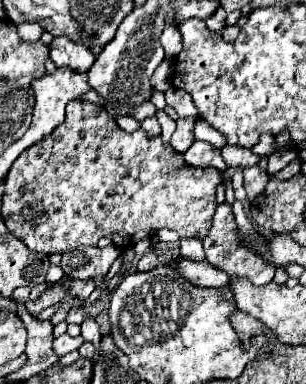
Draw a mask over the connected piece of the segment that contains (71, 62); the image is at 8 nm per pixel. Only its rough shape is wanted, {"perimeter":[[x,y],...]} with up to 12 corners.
{"perimeter":[[63,34],[49,44],[57,68],[87,72],[95,56]]}

